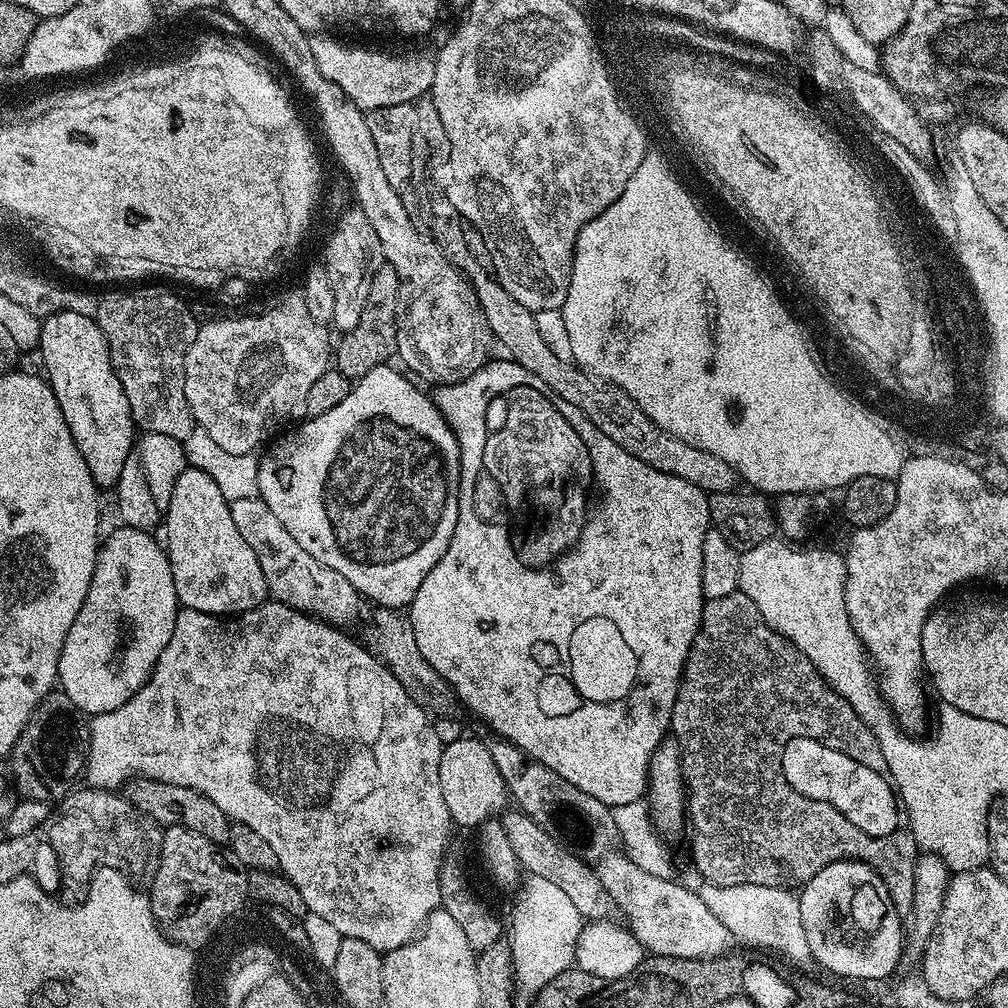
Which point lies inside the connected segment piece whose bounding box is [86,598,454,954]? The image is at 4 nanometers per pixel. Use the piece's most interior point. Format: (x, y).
(290, 727)

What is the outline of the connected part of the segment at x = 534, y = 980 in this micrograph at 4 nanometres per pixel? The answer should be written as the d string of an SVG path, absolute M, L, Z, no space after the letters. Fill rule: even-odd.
M525 875L519 888L520 901L512 912L512 929L509 932L507 929L506 939L512 947L515 979L536 994L551 980L558 978L558 974L575 965L578 934L582 934L586 921L578 914L570 897L546 878Z

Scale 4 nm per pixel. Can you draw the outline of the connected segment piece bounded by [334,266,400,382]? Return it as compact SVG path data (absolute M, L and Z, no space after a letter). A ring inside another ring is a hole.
M383 267L370 282L370 295L366 298L366 310L362 310L362 322L354 330L339 337L340 345L334 348L334 368L348 380L361 380L374 366L386 364L397 355L396 318L400 310L400 283L393 268Z

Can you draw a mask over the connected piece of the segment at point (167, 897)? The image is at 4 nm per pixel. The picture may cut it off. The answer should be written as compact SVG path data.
M181 824L169 826L165 830L156 873L150 881L152 913L161 932L175 944L196 949L224 916L240 905L241 897L248 892L248 874L249 869L238 862L231 850L225 850Z

